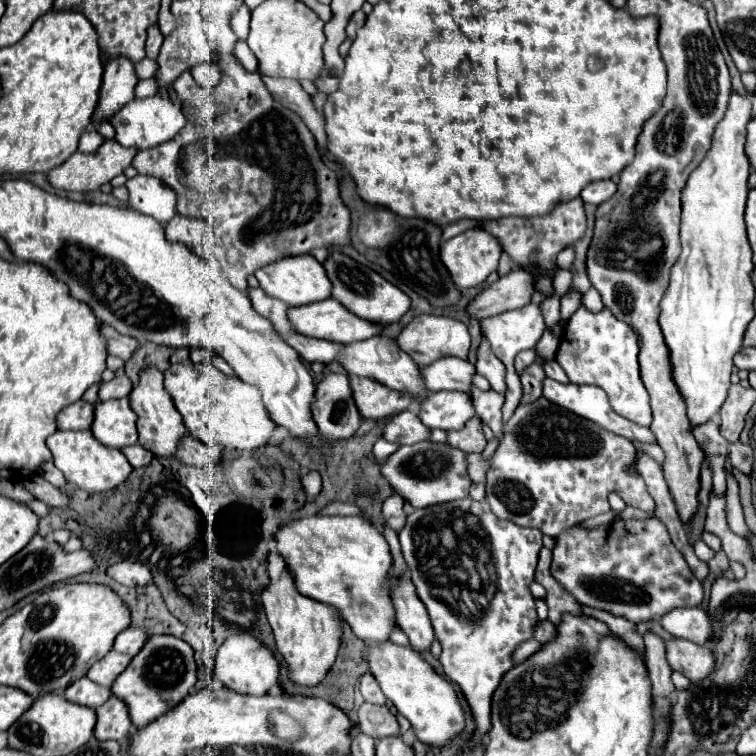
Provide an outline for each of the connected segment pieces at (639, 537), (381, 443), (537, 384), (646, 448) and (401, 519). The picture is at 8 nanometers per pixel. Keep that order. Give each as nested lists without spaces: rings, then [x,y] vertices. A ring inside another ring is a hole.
[[[650,516],[646,520],[618,520],[610,526],[598,526],[594,530],[572,526],[560,532],[554,540],[556,544],[552,548],[550,572],[554,580],[582,606],[598,608],[638,624],[644,620],[660,618],[674,608],[700,606],[704,600],[704,588],[700,580],[692,576],[692,570],[688,568],[684,556],[680,556],[668,536],[666,526],[656,516]]]
[[[380,438],[373,446],[373,456],[376,460],[385,460],[398,449],[398,444],[390,443]]]
[[[542,358],[536,360],[536,364],[528,366],[524,370],[524,374],[520,376],[522,380],[522,388],[524,388],[524,396],[522,402],[532,402],[538,400],[542,396],[542,382],[544,382],[544,370],[542,370]]]
[[[632,442],[632,444],[634,444],[634,448],[636,448],[636,452],[642,452],[642,454],[646,454],[646,456],[650,456],[650,458],[656,458],[656,460],[662,464],[664,454],[662,454],[662,450],[660,450],[656,444],[642,444],[642,442]]]
[[[396,494],[386,498],[384,504],[382,504],[386,526],[390,526],[396,532],[400,532],[404,528],[404,524],[406,524],[406,514],[404,514],[402,506],[404,506],[404,500],[400,500],[400,496],[396,496]]]

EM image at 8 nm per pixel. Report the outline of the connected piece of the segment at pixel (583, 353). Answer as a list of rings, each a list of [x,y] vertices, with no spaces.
[[[578,308],[568,320],[556,360],[564,368],[570,382],[594,384],[602,388],[608,394],[610,406],[616,414],[640,426],[650,424],[652,412],[648,392],[638,372],[638,336],[628,324],[616,320],[612,312],[602,310],[598,314],[592,314],[586,308]]]

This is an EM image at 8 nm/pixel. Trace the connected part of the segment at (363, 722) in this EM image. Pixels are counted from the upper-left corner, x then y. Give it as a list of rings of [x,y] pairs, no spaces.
[[[364,702],[358,708],[358,724],[360,724],[362,732],[368,732],[368,736],[372,736],[374,740],[398,734],[396,716],[386,706],[376,706],[376,704]]]

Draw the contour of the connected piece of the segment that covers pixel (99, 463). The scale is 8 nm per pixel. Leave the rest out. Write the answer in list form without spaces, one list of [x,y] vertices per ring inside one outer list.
[[[56,430],[48,438],[48,448],[52,450],[56,468],[64,474],[64,478],[74,484],[76,488],[82,488],[86,492],[106,492],[122,484],[128,474],[132,472],[132,466],[128,464],[126,456],[110,446],[100,444],[90,430],[76,430],[76,432],[62,432]]]

